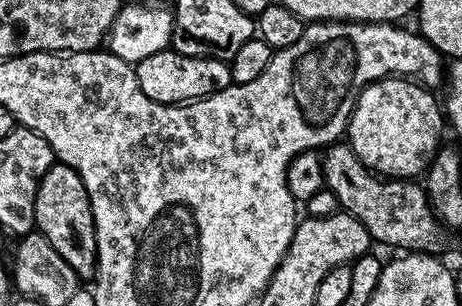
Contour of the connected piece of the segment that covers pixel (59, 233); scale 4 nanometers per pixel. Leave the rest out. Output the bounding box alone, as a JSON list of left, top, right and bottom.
[35,162,97,282]

